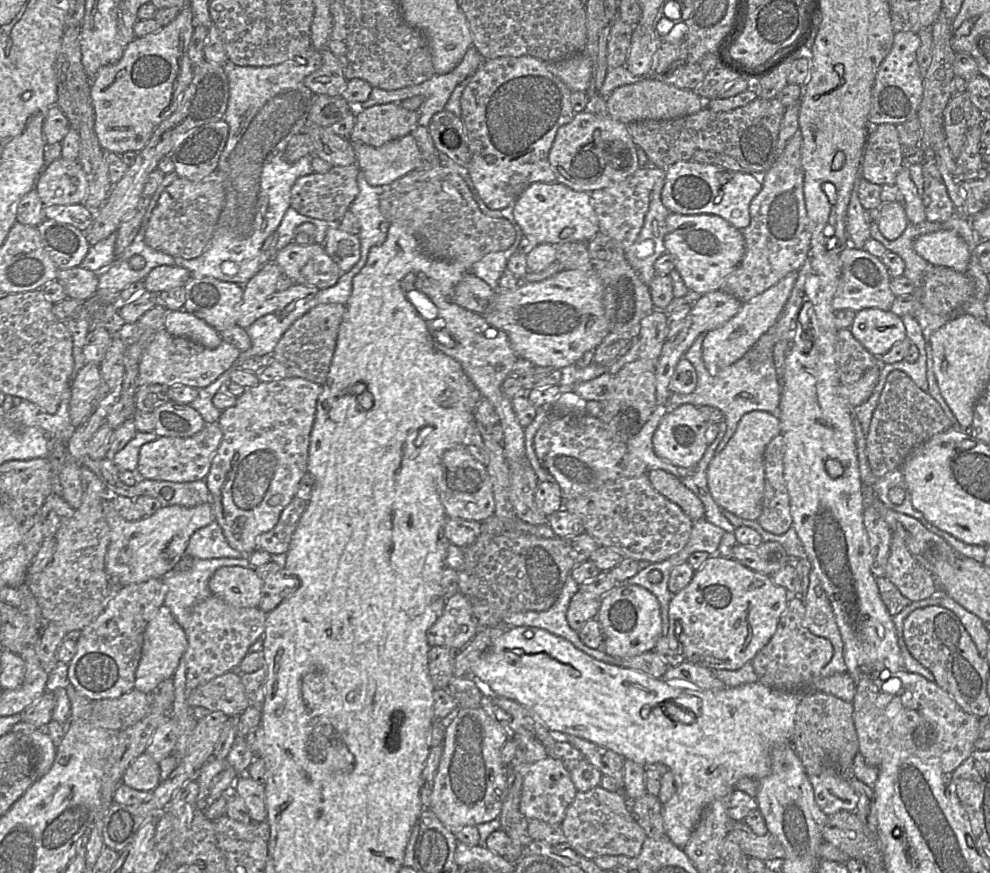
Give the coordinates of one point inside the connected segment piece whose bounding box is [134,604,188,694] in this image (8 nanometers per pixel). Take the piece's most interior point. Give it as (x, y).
(164, 643)

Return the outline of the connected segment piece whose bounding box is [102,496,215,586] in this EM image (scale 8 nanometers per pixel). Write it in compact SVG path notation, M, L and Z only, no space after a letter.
M109 496L103 500L102 507L110 528L105 569L122 586L162 578L169 574L185 554L190 537L215 521L211 502L193 507L161 507L153 515L136 521L123 519L111 505Z

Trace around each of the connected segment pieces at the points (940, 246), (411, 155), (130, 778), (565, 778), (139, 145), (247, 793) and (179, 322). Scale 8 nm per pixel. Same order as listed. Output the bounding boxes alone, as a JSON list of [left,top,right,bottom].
[[913,230,971,272],[351,133,423,187],[122,753,164,792],[510,756,578,825],[90,6,196,152],[233,775,267,824],[164,309,223,349]]

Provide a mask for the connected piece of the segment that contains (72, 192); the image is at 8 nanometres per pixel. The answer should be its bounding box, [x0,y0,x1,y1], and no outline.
[34,157,88,206]

